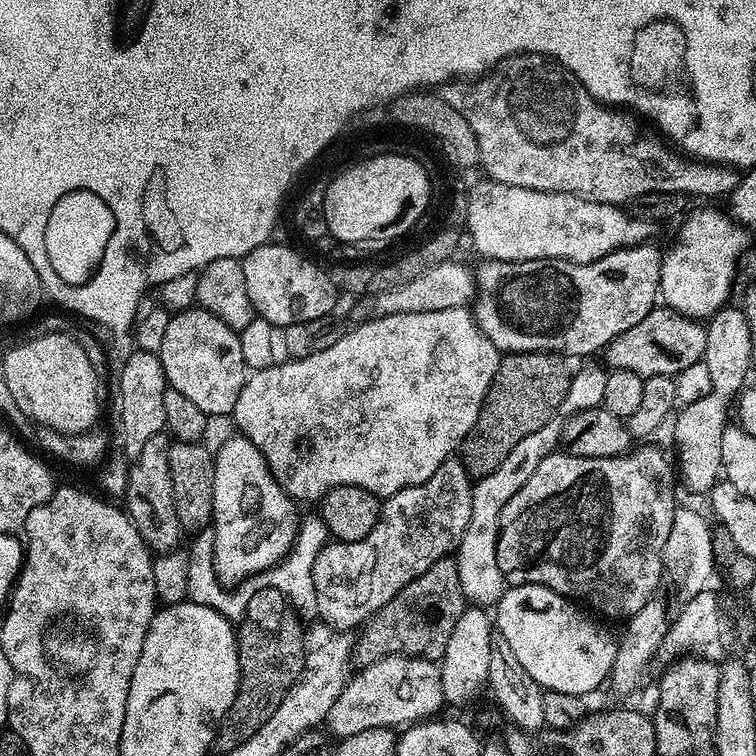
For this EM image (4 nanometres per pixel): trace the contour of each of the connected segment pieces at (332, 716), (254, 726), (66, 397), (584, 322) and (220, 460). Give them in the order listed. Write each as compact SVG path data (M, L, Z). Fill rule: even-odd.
M387 656L378 662L361 667L359 671L357 676L355 673L344 685L342 694L338 694L338 702L334 702L334 706L330 706L326 728L329 728L336 738L359 734L364 730L373 730L375 727L396 730L401 726L411 726L435 717L439 713L436 711L440 707L445 707L439 663L421 660L418 656Z
M264 590L261 596L248 596L236 634L236 649L240 659L240 685L224 721L216 729L215 751L227 754L246 738L254 738L258 729L278 710L278 702L286 698L290 686L304 669L304 632L300 629L297 609L280 592Z
M48 332L45 336L36 336L33 340L26 341L25 344L16 344L5 354L2 371L6 374L6 386L10 386L10 395L14 397L14 402L18 402L18 410L25 412L33 424L41 429L52 434L78 434L97 427L101 381L75 335Z
M645 242L642 244L634 244L630 248L620 248L616 252L606 254L600 260L595 260L589 264L575 264L569 260L505 260L503 258L488 258L485 264L480 264L474 268L474 279L476 282L476 296L478 299L474 304L474 315L476 317L476 325L482 330L482 334L486 334L486 338L490 338L490 342L494 342L494 346L499 348L501 353L510 352L554 352L563 354L565 357L572 356L588 356L591 352L599 353L607 348L608 343L614 338L618 338L618 334L622 334L622 330L630 330L630 326L638 326L638 322L642 322L642 318L646 318L646 314L657 303L658 293L660 290L660 262L662 259L661 249L655 248L655 243Z
M243 434L235 435L214 452L214 510L210 531L214 542L214 570L220 583L225 586L240 586L236 584L242 583L247 576L259 577L275 564L279 564L292 549L298 527L297 505L282 490L258 446L254 446L254 442L250 442Z

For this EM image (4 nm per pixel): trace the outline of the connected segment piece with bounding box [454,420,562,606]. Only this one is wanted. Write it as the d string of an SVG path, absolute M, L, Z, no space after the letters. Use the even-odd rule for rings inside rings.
M555 420L542 426L542 430L534 430L534 434L522 438L522 442L518 442L518 446L514 446L510 454L506 454L498 470L479 477L473 483L470 522L466 522L466 530L454 553L458 566L458 582L462 584L465 601L476 606L492 606L504 592L506 581L504 575L498 570L498 550L496 549L500 533L500 515L506 502L510 502L510 498L514 498L514 494L518 494L518 490L526 486L526 478L530 478L530 474L538 470L542 458L551 456L557 451L561 427L561 423Z

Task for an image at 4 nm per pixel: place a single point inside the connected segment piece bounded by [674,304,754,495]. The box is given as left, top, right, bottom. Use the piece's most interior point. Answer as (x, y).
(699, 433)

